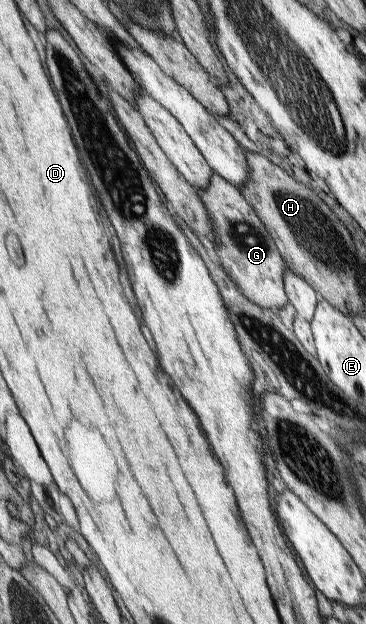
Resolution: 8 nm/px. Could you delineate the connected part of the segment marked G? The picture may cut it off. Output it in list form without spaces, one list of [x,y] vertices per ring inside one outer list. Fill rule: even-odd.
[[[218,174],[212,176],[208,187],[199,191],[218,232],[214,245],[223,269],[250,302],[256,302],[258,306],[271,311],[272,308],[284,308],[289,303],[284,286],[288,265],[261,217],[254,212],[251,204],[246,202],[234,185]]]

